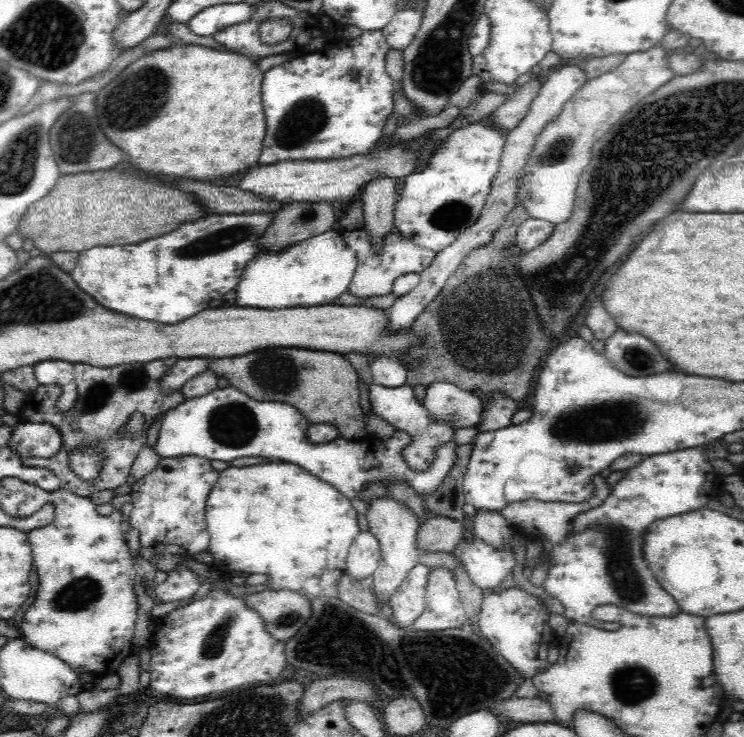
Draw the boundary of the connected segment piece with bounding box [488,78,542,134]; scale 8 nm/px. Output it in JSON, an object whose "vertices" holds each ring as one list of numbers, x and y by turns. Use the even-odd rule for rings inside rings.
{"vertices":[[538,78,530,80,524,86,512,88,512,94,508,94,508,100,500,108,496,108,494,114,488,116,490,122,494,124,494,128,500,130,500,132,510,134,522,122,522,118,526,116,526,112,530,110,530,104,534,102,534,98,540,92,540,88,542,86,540,86],[514,90,518,90,518,92,514,92]]}

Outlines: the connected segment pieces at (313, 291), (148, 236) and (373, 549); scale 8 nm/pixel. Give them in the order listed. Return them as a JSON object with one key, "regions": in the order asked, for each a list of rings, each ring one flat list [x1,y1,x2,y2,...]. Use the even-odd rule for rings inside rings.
{"regions":[[[328,230,320,236,312,236,278,254,258,252,234,288,236,306,268,310,330,306,340,294,348,292,356,268,356,252,342,242,340,230]],[[114,168,62,176,48,196,28,208,16,232,22,238,32,240,34,248,40,252,82,252,84,248,100,244,126,246,160,238,204,214,204,208,198,206,192,194,170,188,160,180,140,178,132,172]],[[370,530,360,532,348,550,346,576,350,576,352,582,366,580,380,566,380,556,382,556,382,552,380,552,378,538]]]}

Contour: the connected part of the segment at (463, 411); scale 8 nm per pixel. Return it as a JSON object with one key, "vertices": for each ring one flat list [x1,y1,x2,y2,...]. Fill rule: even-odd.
{"vertices":[[432,382,426,388,424,408,430,420,458,430,476,426,480,422,484,404,480,396,466,392,450,382]]}

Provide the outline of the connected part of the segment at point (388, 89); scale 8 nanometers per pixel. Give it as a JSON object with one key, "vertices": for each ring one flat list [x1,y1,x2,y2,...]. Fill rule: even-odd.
{"vertices":[[362,32,362,36,360,38,354,38,354,40,346,40,346,38,338,38,338,40,330,40,330,44,326,44,322,50,318,50,318,52,312,52,312,54,308,54,308,56,296,56,294,60,290,60,290,62,284,62,284,64,280,64,280,66,276,66,276,68,272,68,272,70,268,70,268,72,264,72,264,80,262,80,262,104,264,104,264,112,266,112,266,122,268,122,268,130,266,130,266,138,264,138,264,150,262,150,262,156,260,156,260,162,258,164,280,164,280,162,296,162,296,160,308,160,308,162,316,162,316,160,324,160,324,162,328,162,328,160,340,160,340,158,350,158,350,156,360,156,360,154,368,154,368,152,372,152,372,150,376,150,376,146,378,146,378,142,382,140,382,132,384,132,384,126,386,126,386,120,388,120,388,116,394,116,394,86,400,86,400,84,396,84,388,74,386,74,386,54,388,54,388,50,392,50,390,48,390,44,388,44,388,40,386,40,386,36,384,36,384,32]]}

